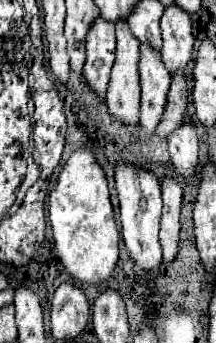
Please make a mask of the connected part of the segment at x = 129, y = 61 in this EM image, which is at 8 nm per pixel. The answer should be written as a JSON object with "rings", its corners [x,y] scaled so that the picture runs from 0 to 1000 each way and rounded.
{"rings":[[[542,55],[532,85],[542,85],[542,149],[495,259],[495,306],[523,341],[560,347],[588,364],[634,364],[644,289],[653,289],[644,224],[634,224],[644,120],[634,108],[616,108],[579,55],[560,61]]]}

